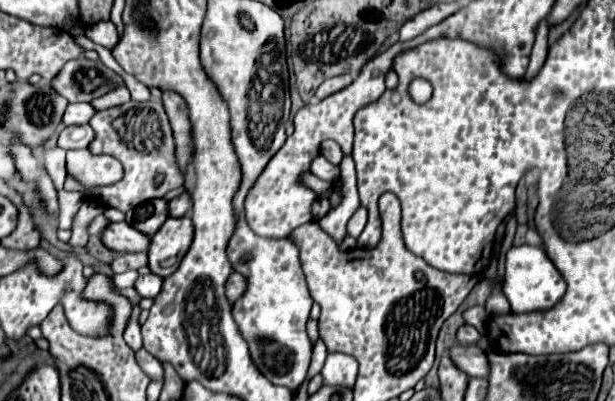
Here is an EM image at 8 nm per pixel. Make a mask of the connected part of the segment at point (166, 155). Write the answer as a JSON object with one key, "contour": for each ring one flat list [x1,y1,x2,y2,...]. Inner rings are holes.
{"contour":[[131,100,127,104,97,112,89,124,95,130,95,140,89,144,89,150,95,154,103,152,115,156,125,168,125,176,121,184,97,190,105,206,113,206,121,212,127,212,141,202,161,198,169,190,183,186,185,178,175,162,173,132,165,108,159,102]]}

